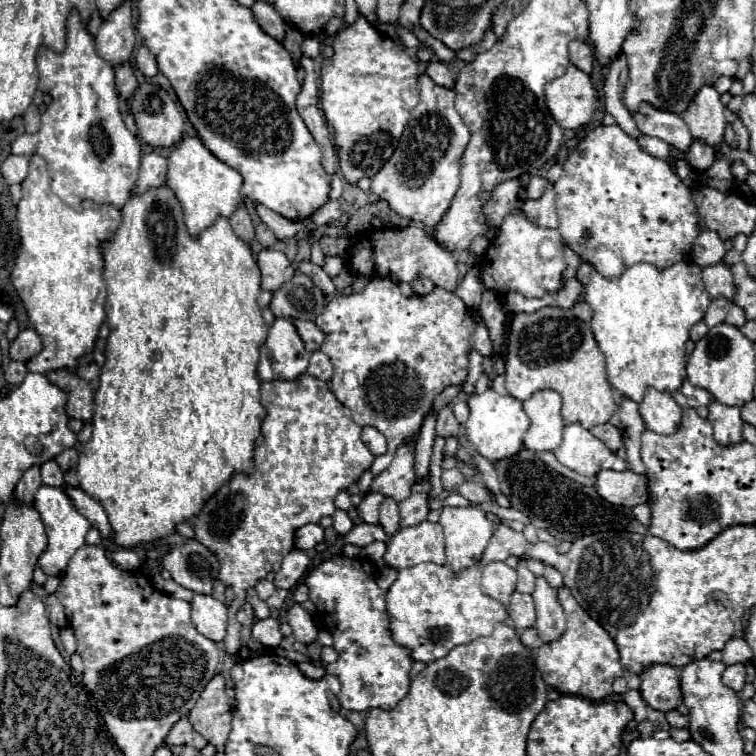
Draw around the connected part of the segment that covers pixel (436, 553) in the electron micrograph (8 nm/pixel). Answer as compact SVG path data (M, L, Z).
M429 520L407 526L387 542L385 560L389 566L401 570L417 566L421 562L445 564L445 546L443 546L443 528Z

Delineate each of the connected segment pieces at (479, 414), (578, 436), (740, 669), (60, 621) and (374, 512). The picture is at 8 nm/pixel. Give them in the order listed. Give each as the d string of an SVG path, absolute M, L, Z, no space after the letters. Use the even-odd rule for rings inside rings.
M487 388L483 394L473 394L469 398L469 408L471 414L465 422L467 438L481 456L485 456L491 462L497 462L515 456L523 448L523 436L529 428L529 418L521 402L517 402L513 396L501 396L493 388Z
M579 424L565 426L563 442L553 454L563 466L583 476L595 476L599 470L627 470L625 460L621 460L599 438Z
M733 664L727 666L723 672L723 682L733 688L735 692L739 692L745 686L745 664Z
M51 594L47 598L47 608L49 608L49 616L51 616L51 622L59 628L67 626L67 618L65 618L65 612L63 612L63 604L59 602L59 598L55 594Z
M371 492L369 496L363 498L363 502L359 504L359 516L367 522L367 524L377 524L379 522L379 506L383 502L383 494L379 492Z

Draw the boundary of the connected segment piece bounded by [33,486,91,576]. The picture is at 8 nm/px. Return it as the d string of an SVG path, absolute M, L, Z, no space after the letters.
M41 486L37 490L37 496L35 496L35 502L33 506L39 510L41 514L41 520L45 524L45 532L47 532L47 538L49 538L49 544L47 544L47 550L39 556L39 566L43 568L45 574L53 574L53 576L63 576L65 568L67 568L67 562L69 558L85 544L85 536L91 528L89 520L85 516L79 514L79 510L75 508L73 500L67 496L65 488L49 488L49 486Z

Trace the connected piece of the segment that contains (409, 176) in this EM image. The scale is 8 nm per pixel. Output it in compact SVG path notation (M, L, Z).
M425 74L419 76L417 90L421 100L411 112L413 118L409 118L399 146L389 162L371 178L371 192L381 200L387 200L391 210L399 216L407 216L413 222L435 228L443 220L453 196L459 190L459 168L461 156L469 144L469 128L453 106L453 90L437 86Z

